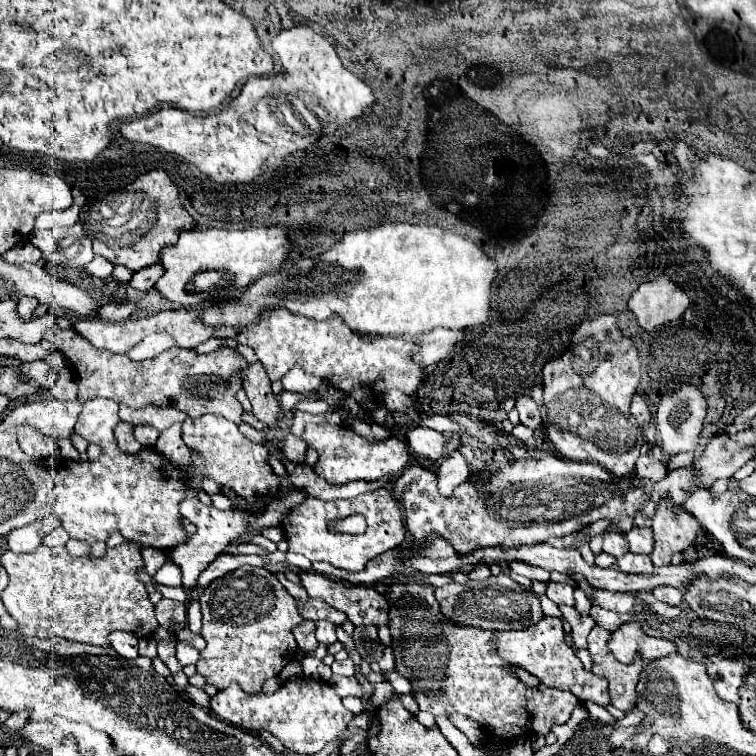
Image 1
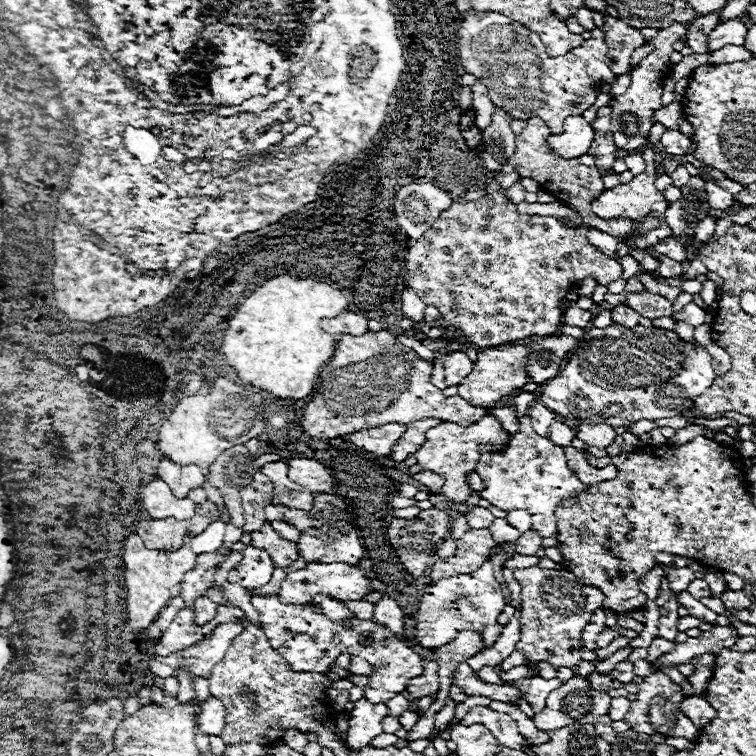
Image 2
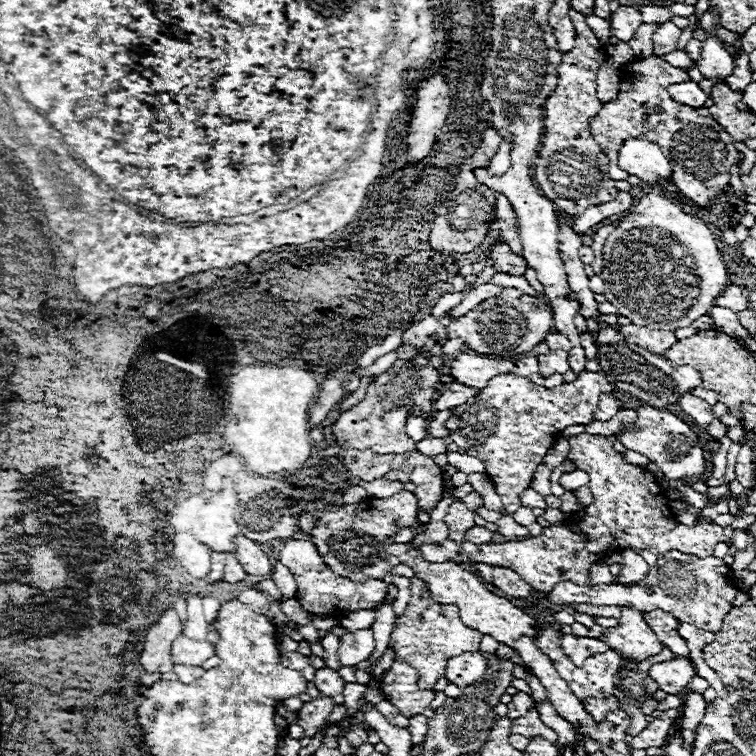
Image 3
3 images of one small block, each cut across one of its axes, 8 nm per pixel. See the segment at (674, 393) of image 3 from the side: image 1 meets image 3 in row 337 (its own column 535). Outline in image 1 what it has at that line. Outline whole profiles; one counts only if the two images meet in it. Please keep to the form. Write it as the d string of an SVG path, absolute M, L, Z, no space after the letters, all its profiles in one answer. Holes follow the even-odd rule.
M506 574L490 576L484 582L474 580L468 580L466 584L450 582L434 588L434 596L440 604L440 612L448 618L448 622L452 620L452 624L456 626L474 626L482 630L524 630L544 616L538 594L532 588L528 590L520 586ZM524 600L526 612L520 612L520 608L524 608Z

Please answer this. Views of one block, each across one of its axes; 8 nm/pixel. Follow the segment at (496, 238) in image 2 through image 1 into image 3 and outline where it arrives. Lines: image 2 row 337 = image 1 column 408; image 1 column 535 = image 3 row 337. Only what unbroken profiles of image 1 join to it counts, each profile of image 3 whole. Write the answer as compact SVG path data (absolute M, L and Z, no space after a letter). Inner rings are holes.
M504 288L502 294L480 302L472 312L448 326L448 338L462 338L470 350L502 358L530 352L548 332L554 332L552 308L544 300L524 296L516 288Z

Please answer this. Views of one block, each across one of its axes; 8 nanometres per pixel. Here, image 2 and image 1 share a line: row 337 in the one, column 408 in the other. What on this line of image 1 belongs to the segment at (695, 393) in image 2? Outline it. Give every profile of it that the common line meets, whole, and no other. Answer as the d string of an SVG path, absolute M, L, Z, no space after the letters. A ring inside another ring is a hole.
M392 582L390 592L386 594L392 600L392 608L398 608L404 612L404 616L392 616L390 630L394 634L394 656L396 656L396 672L404 678L408 678L414 686L414 698L420 706L420 710L428 710L434 716L440 714L464 714L466 718L478 722L490 736L502 736L506 742L512 742L514 738L522 734L532 734L538 730L540 734L548 734L554 724L564 724L574 706L578 704L576 696L572 692L564 692L558 688L548 688L540 686L540 690L530 690L526 688L510 670L504 670L508 664L492 648L488 648L488 640L492 638L492 630L480 630L480 628L468 628L468 626L454 626L450 624L438 610L438 602L432 594L434 586L426 584L408 584L408 582ZM418 670L428 670L428 676L412 676L412 672Z

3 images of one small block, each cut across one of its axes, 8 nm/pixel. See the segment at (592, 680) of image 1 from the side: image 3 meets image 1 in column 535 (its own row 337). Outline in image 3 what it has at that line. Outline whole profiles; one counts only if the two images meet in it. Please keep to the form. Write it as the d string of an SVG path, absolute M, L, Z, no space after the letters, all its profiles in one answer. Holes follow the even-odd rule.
M626 324L618 328L624 338L630 344L638 344L640 348L652 352L652 354L660 354L664 356L664 350L668 350L668 346L672 346L676 342L676 336L672 332L664 332L664 330L652 330L648 326L636 326L636 324Z

